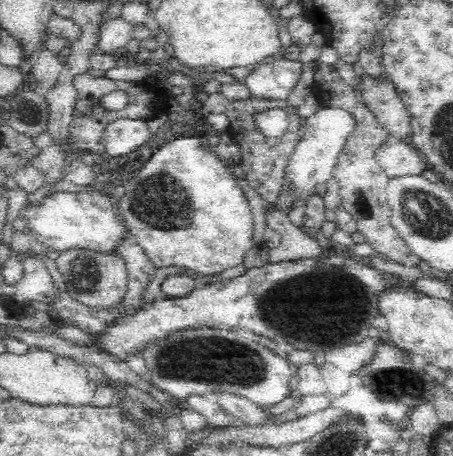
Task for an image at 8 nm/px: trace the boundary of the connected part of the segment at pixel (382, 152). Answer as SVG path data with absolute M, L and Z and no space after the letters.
M390 139L382 143L375 154L377 164L390 178L418 175L429 168L422 154L405 140Z

